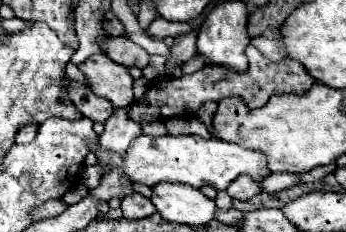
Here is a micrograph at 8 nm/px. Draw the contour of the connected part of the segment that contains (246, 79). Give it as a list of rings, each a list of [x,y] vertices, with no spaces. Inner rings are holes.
[[[252,44],[246,48],[246,56],[248,56],[248,70],[242,74],[232,74],[216,66],[204,66],[202,70],[188,74],[188,76],[184,74],[182,78],[170,78],[170,76],[160,78],[158,82],[152,84],[152,88],[146,92],[144,98],[136,100],[130,106],[128,110],[130,120],[142,126],[146,122],[164,122],[176,116],[196,116],[202,104],[210,100],[218,102],[224,96],[238,96],[246,102],[250,110],[254,110],[254,108],[264,106],[270,96],[288,94],[288,92],[304,96],[316,82],[312,80],[312,76],[308,76],[308,70],[298,60],[284,58],[280,62],[272,62]]]

